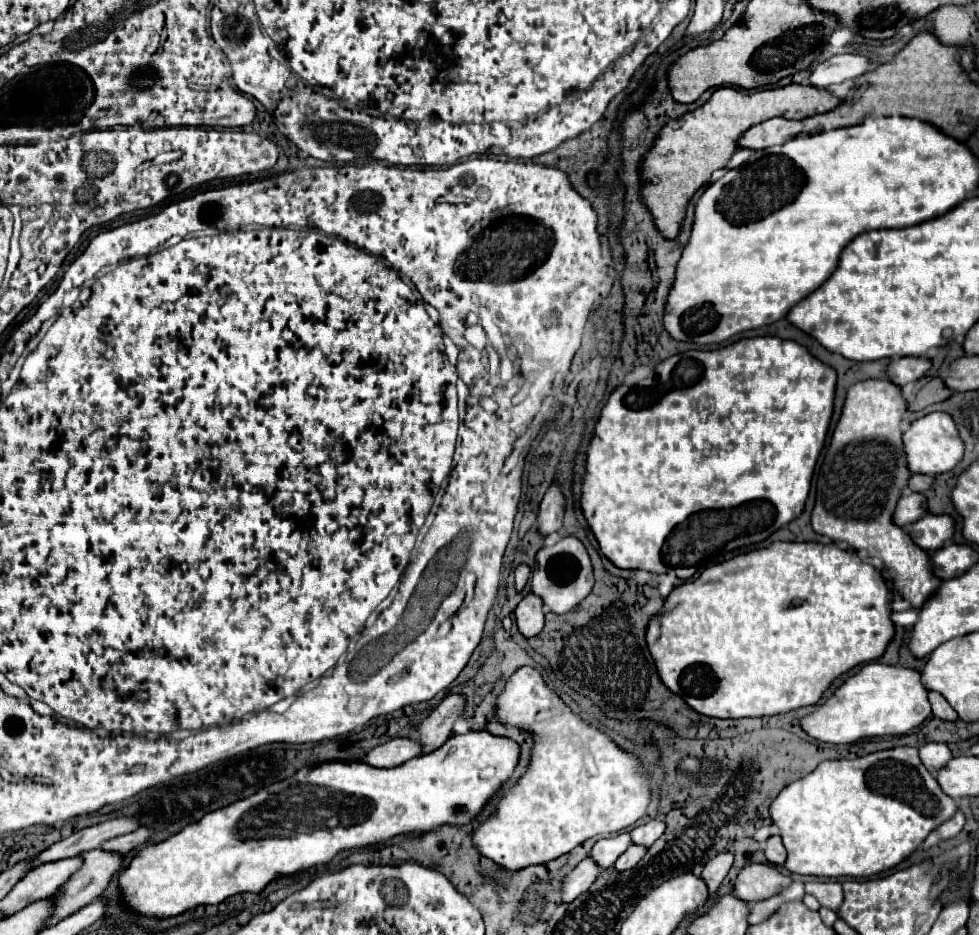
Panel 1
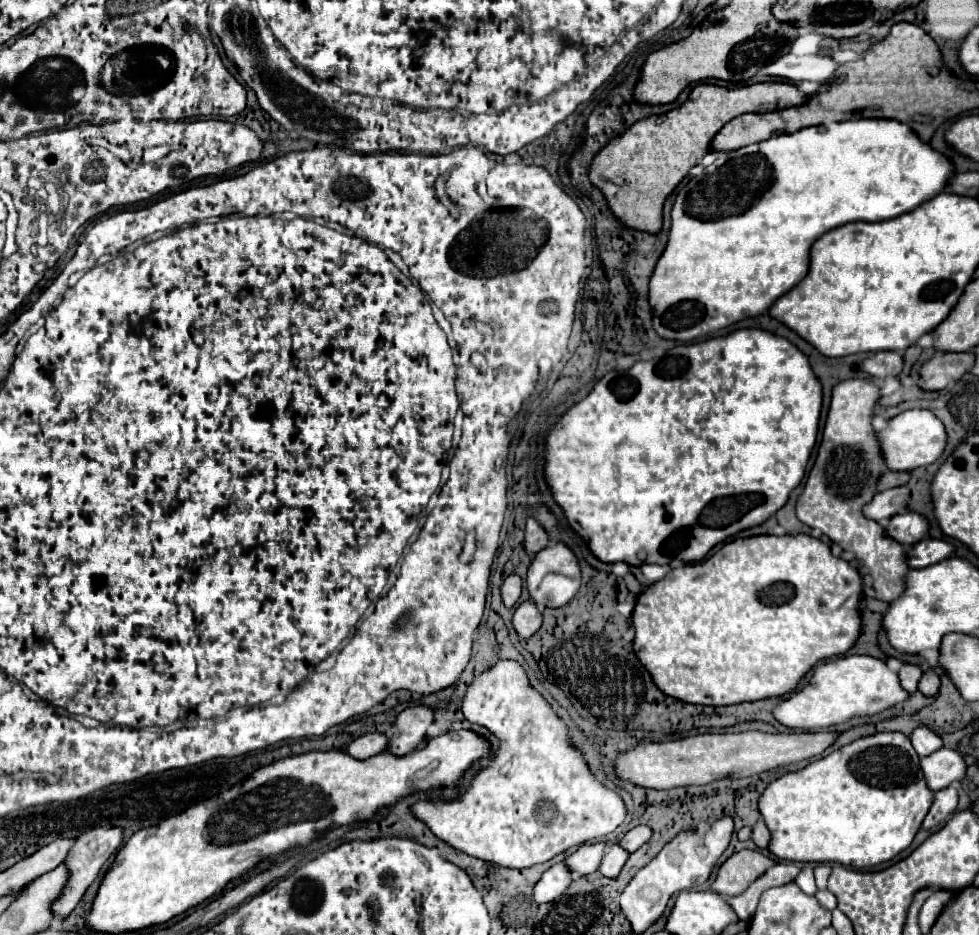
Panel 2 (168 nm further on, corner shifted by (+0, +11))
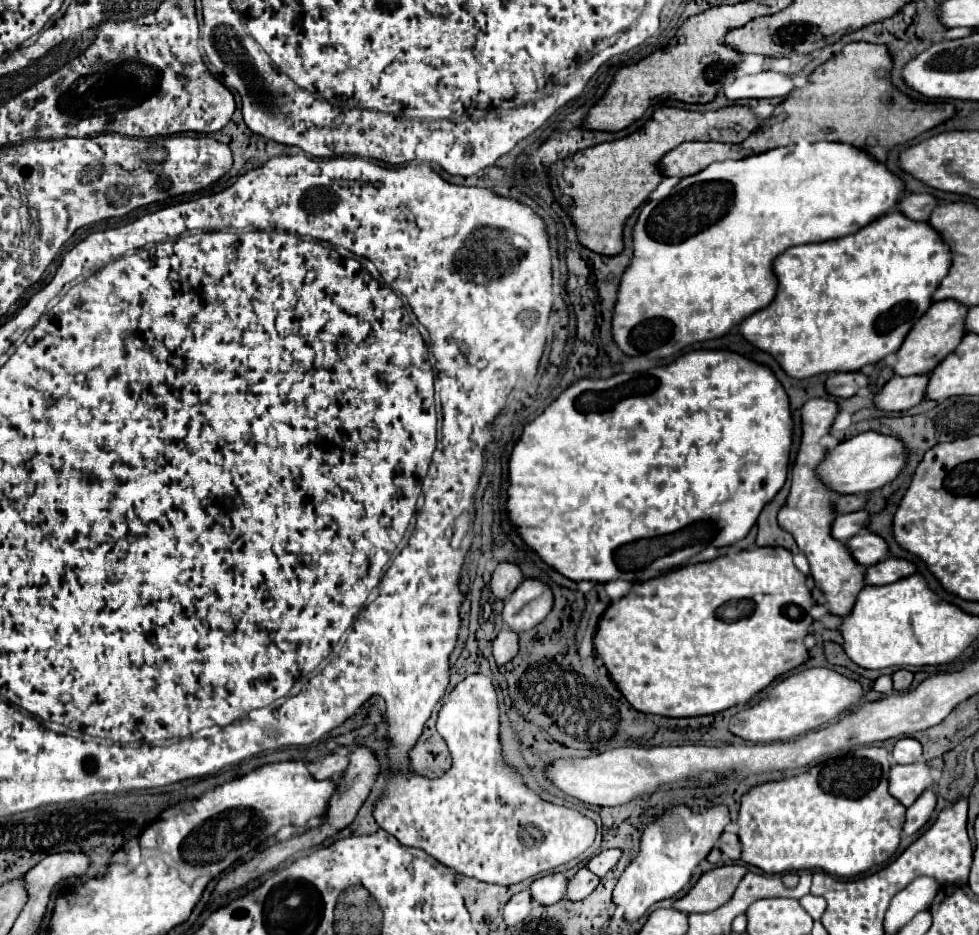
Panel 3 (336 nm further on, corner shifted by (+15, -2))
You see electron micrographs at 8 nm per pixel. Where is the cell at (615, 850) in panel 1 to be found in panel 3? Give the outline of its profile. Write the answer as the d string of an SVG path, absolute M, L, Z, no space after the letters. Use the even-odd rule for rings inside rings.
M552 873L552 875L538 877L530 885L530 897L538 905L554 905L560 899L564 899L566 883L568 879L564 877L564 873Z

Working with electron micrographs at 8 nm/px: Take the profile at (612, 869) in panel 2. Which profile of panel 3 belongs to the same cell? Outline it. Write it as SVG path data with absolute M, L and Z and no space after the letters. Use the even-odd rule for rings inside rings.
M582 867L568 881L566 899L570 899L570 901L582 901L582 899L586 899L598 887L598 883L600 883L600 879L594 873L588 873L588 869Z

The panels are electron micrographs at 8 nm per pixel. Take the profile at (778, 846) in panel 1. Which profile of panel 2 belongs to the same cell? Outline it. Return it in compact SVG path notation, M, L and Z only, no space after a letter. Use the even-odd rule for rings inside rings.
M757 822L753 826L753 842L759 846L759 848L767 848L769 842L771 842L771 834L767 830L767 826L763 822Z

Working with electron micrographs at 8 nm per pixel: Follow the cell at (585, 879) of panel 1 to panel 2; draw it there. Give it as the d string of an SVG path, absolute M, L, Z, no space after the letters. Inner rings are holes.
M563 862L551 866L543 876L541 880L535 884L535 902L537 904L545 904L545 902L553 902L555 898L559 898L573 882L575 874L571 874L569 868L565 868Z

